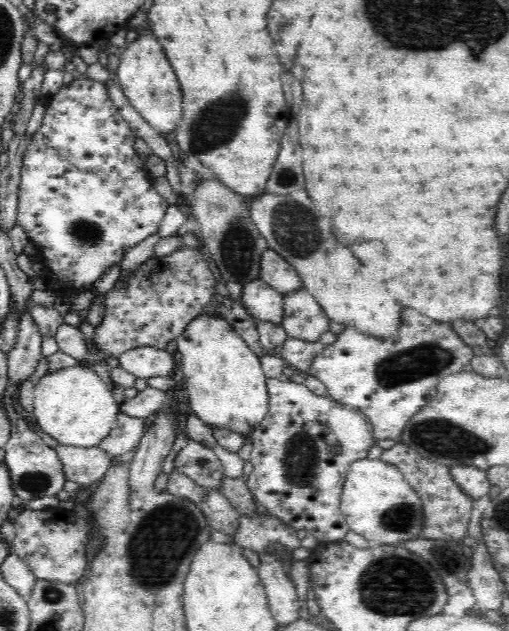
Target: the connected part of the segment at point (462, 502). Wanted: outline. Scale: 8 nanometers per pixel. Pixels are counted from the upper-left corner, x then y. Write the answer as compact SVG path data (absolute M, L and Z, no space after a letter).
M397 442L390 450L384 450L381 459L398 467L403 478L420 496L419 500L423 504L423 516L425 516L421 532L424 539L462 541L467 536L473 500L454 481L449 467L438 464L438 461L426 459L402 442Z

